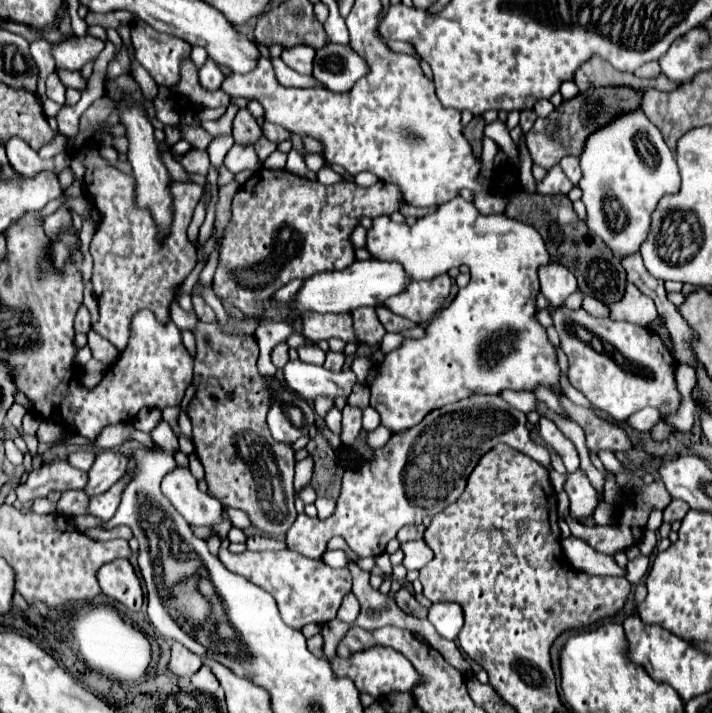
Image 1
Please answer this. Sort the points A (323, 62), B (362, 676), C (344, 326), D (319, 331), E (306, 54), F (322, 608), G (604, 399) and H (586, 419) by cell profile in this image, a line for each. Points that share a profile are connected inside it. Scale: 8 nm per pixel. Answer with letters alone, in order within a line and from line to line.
A
B
C D
E
F
G
H

